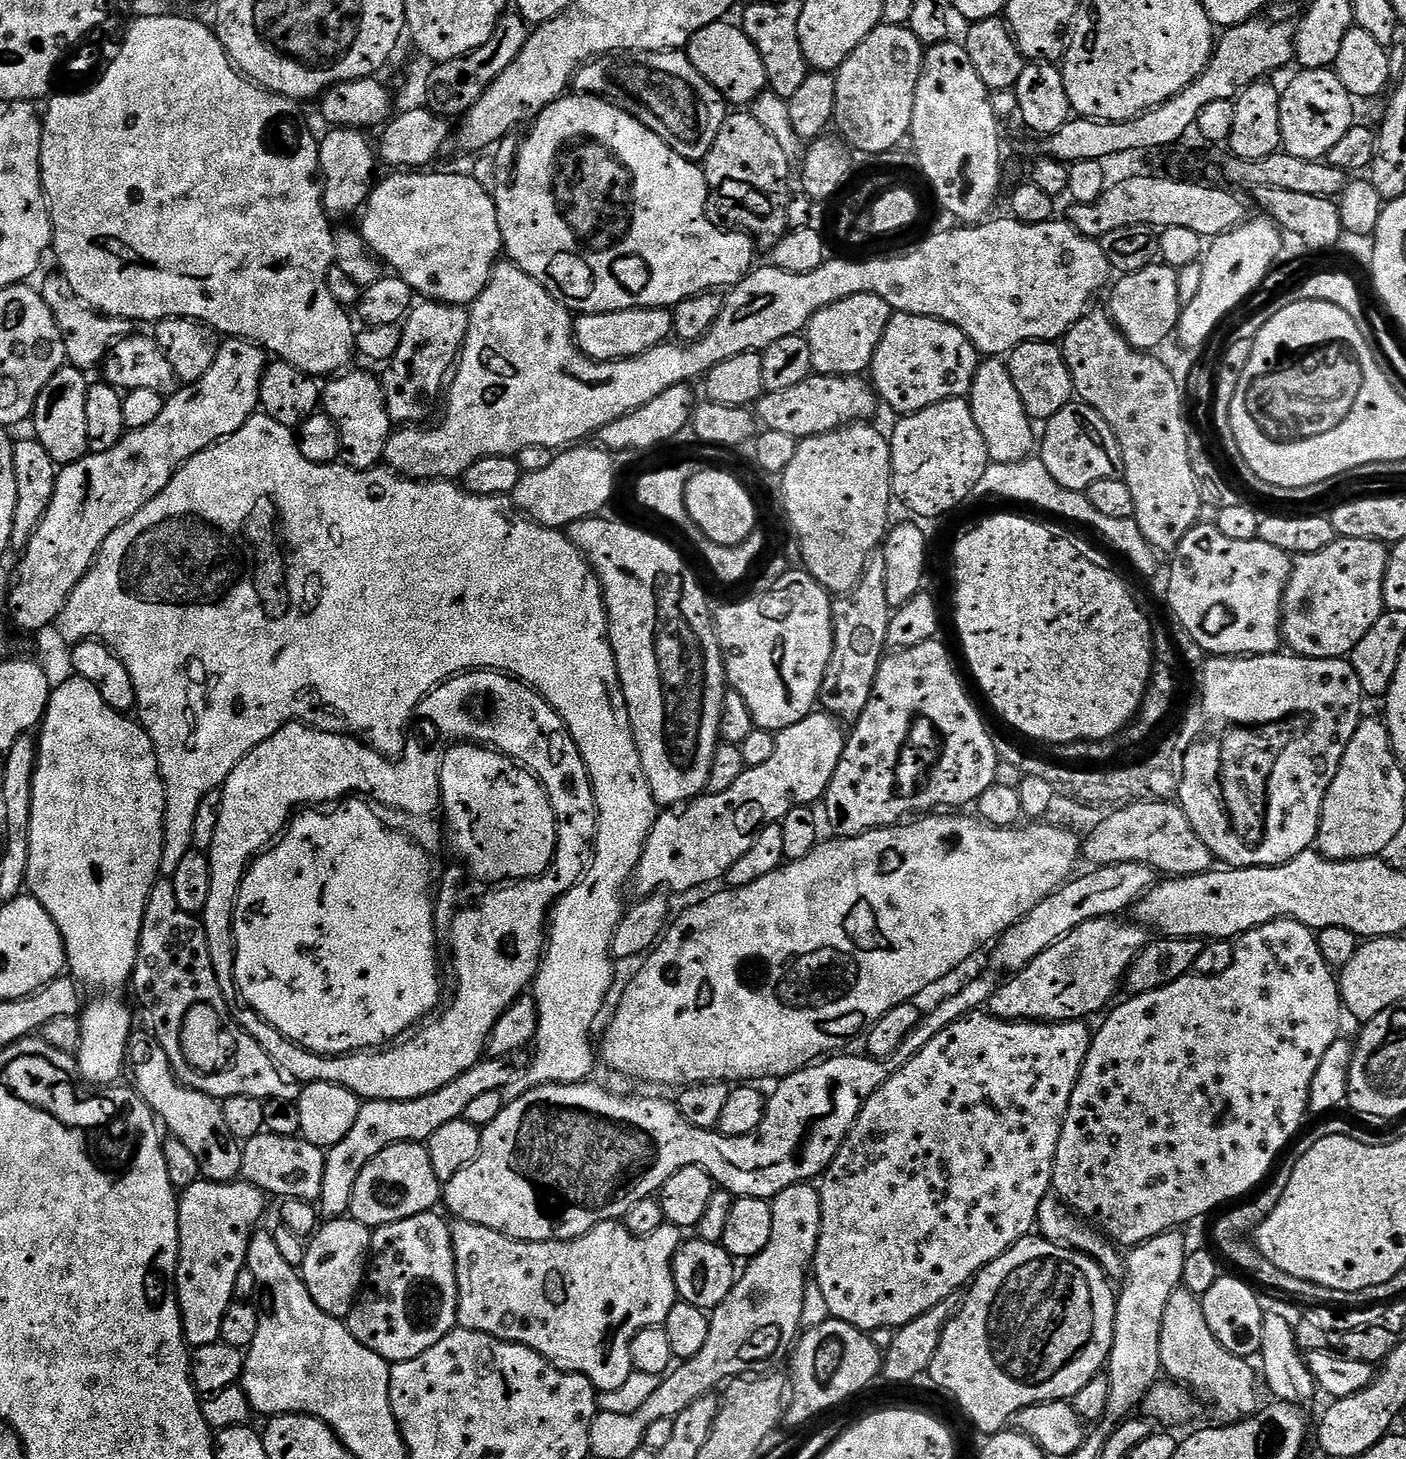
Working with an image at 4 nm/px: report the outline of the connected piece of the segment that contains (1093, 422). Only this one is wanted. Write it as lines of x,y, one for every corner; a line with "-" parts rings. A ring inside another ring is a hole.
1073,402
1043,425
1042,439
1038,444
1038,458
1050,470
1050,478
1066,490
1087,493
1094,482
1102,478
1123,477
1122,450
1110,426
1089,404

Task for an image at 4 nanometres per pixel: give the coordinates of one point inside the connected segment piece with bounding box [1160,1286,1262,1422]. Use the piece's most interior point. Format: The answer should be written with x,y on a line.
1189,1354

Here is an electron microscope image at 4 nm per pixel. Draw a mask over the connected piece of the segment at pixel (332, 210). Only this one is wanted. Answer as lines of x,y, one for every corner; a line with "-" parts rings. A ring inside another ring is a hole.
336,126
328,131
332,132
319,137
319,177
324,186
324,208
332,218
352,215
355,217
367,204
368,196
372,193
374,181
377,179
378,152
373,141
371,144
361,129

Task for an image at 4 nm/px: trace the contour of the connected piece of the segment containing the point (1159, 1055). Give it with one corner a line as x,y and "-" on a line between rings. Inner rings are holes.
1291,918
1266,922
1238,937
1230,970
1217,976
1189,974
1161,988
1129,995
1125,1004
1117,1003
1117,1008
1113,1007
1103,1017
1104,1025
1095,1029
1086,1062
1070,1098
1052,1171
1055,1195
1073,1213
1091,1222
1117,1245
1135,1246
1161,1236
1164,1232
1179,1229
1179,1224
1188,1224
1214,1211
1219,1204
1236,1200
1246,1195
1251,1188
1259,1189
1265,1183
1264,1175
1269,1171
1268,1176
1273,1171
1272,1163
1276,1155
1295,1138
1304,1116
1309,1115
1310,1082
1314,1082
1314,1074
1326,1050
1330,1050
1332,1043
1341,1035
1342,1001
1338,976
1326,958
1322,958
1322,950
1318,950
1316,938
1317,933
1313,929

